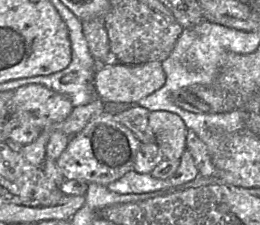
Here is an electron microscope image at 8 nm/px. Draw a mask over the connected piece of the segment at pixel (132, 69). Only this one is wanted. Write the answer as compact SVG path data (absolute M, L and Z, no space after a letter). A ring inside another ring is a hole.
M161 63L100 65L94 77L96 94L103 102L137 103L164 85Z

